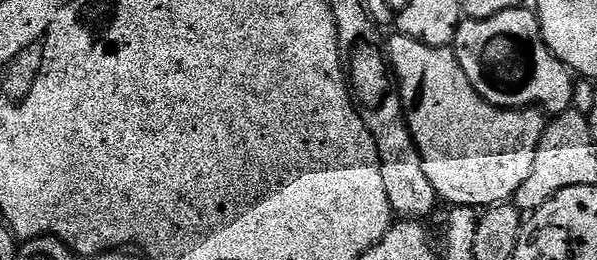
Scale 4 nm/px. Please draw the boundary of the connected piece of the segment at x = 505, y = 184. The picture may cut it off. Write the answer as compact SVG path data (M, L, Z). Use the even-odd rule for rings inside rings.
M395 35L389 44L389 60L397 78L398 92L403 94L409 110L411 134L423 156L423 170L436 194L456 193L459 197L503 197L506 193L514 194L533 167L534 153L545 128L544 114L535 107L500 107L491 104L471 86L450 48L427 45L417 38Z

